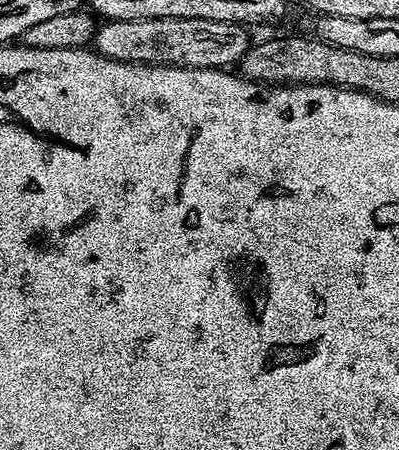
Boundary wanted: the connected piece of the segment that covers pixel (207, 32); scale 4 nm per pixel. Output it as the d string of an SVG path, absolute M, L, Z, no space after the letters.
M153 18L152 20L103 21L95 29L93 49L121 62L144 62L147 66L183 66L220 70L241 63L252 45L251 31L238 22L199 18Z

